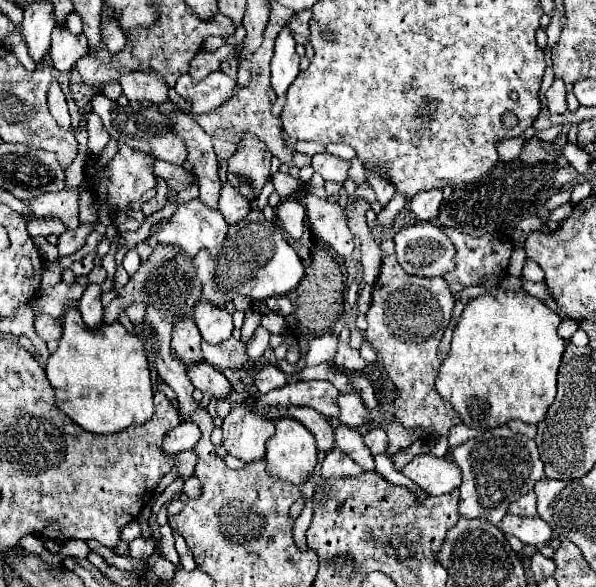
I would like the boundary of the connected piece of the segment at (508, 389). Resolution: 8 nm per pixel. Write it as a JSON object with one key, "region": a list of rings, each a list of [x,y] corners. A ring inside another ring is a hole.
{"region":[[[497,289],[495,293],[471,299],[463,309],[457,329],[453,331],[451,353],[441,365],[437,377],[439,395],[453,405],[453,409],[463,417],[463,423],[469,427],[497,427],[505,425],[509,419],[539,423],[557,391],[557,369],[565,351],[565,339],[557,335],[559,323],[559,315],[525,291]]]}

